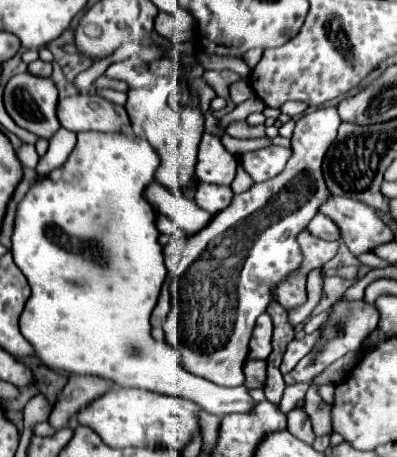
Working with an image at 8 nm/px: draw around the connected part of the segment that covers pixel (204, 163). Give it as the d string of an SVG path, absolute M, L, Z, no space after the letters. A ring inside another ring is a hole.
M204 131L198 147L198 171L200 183L230 185L236 177L236 157L226 151L218 133Z

